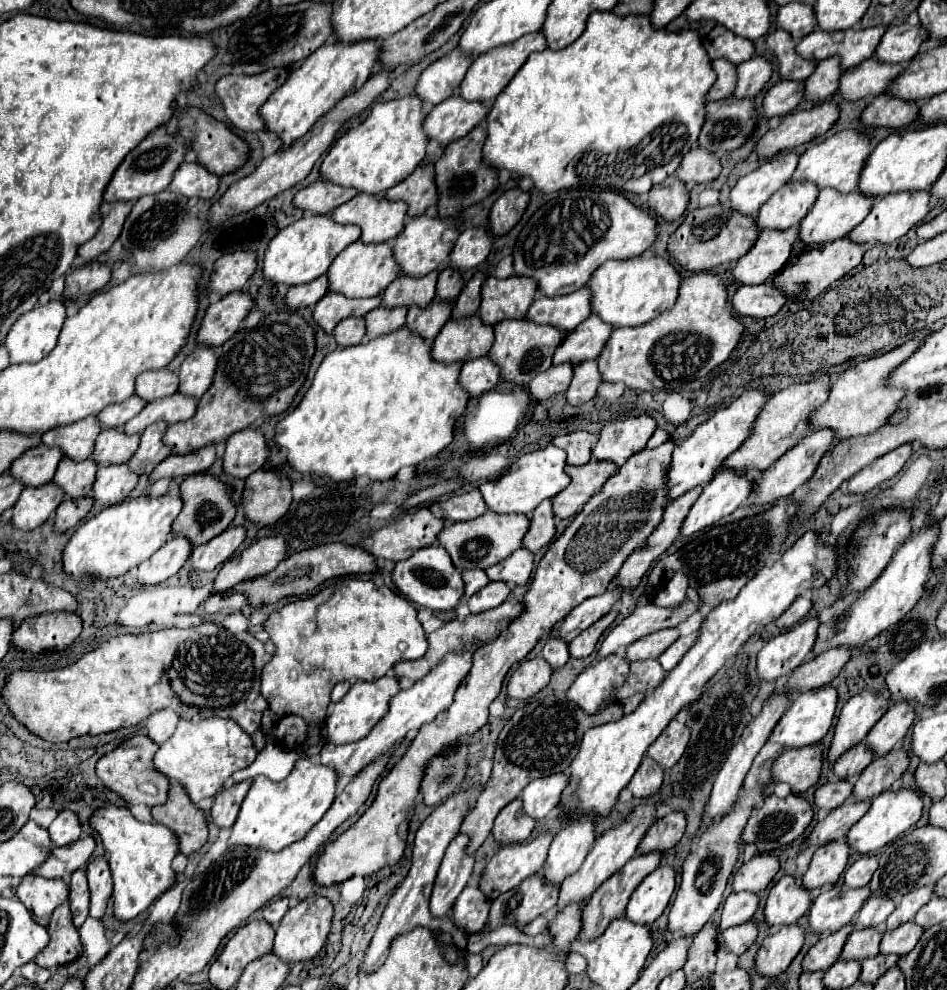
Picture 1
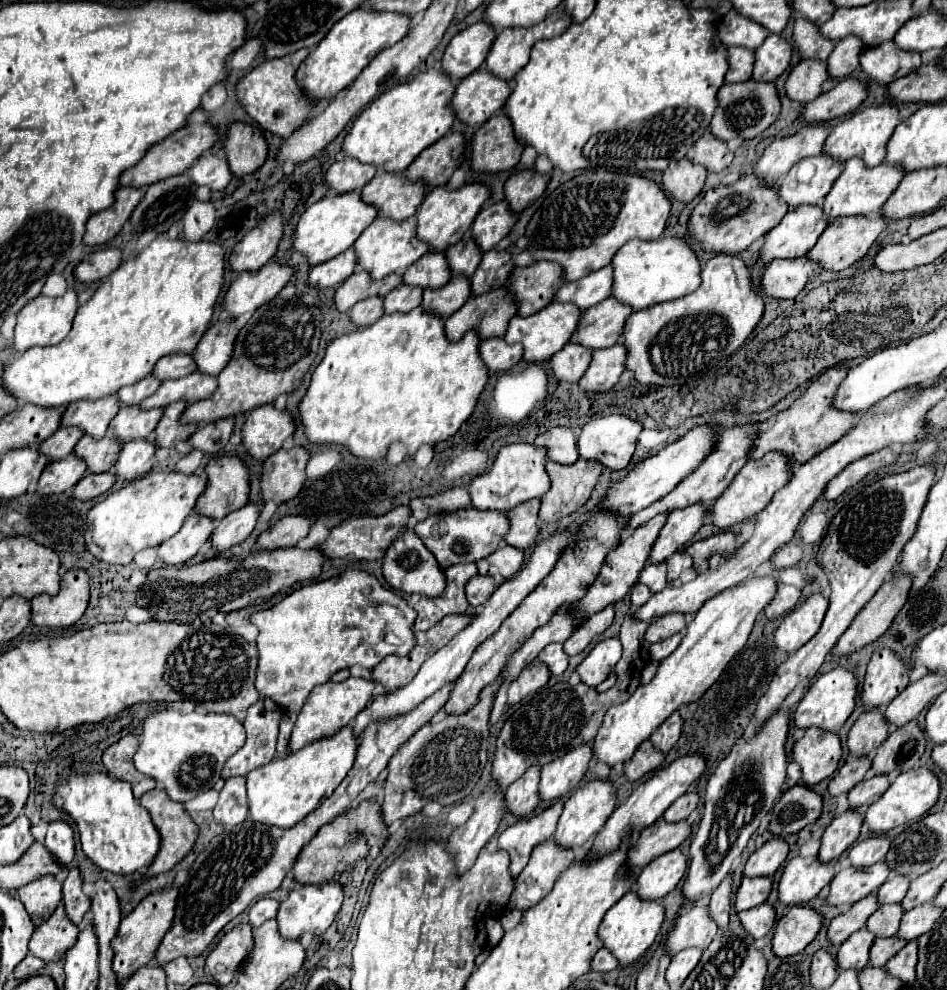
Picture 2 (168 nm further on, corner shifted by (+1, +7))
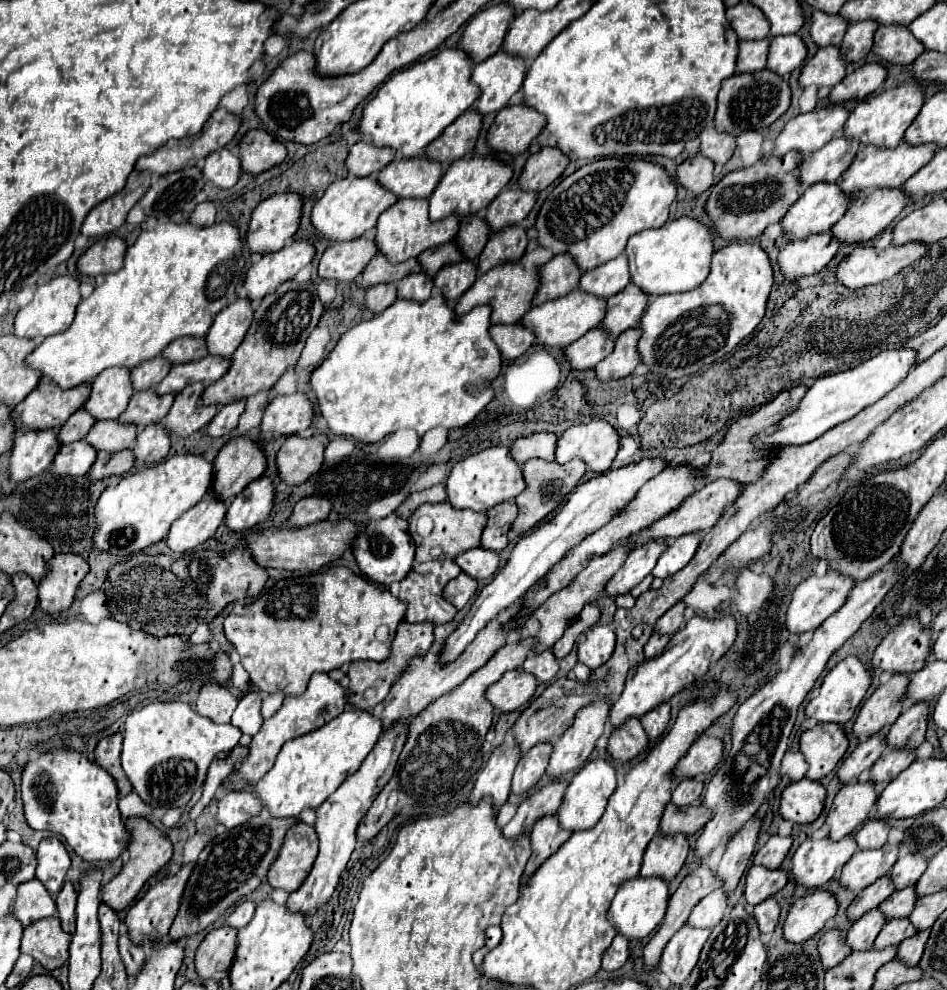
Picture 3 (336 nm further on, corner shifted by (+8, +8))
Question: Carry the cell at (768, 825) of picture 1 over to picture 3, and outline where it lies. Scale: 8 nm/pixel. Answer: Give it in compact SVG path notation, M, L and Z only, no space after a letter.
M801 779L791 783L781 793L779 813L791 823L811 823L819 817L825 805L825 789L819 781Z

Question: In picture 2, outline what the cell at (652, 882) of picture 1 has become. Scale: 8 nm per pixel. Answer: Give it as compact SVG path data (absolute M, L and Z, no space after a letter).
M676 848L670 850L650 864L646 864L638 876L638 896L642 900L662 900L676 888L688 868L686 854Z

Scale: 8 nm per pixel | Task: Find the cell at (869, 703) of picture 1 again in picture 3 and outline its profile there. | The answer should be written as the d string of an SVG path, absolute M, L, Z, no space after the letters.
M915 617L905 619L899 627L877 645L871 665L889 675L911 675L925 665L925 657L931 653L929 629Z

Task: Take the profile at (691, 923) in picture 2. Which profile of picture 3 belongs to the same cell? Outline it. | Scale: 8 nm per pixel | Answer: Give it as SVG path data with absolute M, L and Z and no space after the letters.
M713 891L707 897L703 897L691 911L687 925L689 927L701 927L701 929L713 929L721 917L723 911L727 907L727 897L723 895L723 891Z

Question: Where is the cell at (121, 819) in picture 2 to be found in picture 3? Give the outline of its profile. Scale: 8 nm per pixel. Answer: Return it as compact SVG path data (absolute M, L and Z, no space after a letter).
M59 749L59 751L41 755L37 761L29 761L23 771L21 797L23 797L25 819L27 819L29 827L49 829L49 831L61 835L67 841L67 845L83 861L89 861L93 865L119 859L131 841L131 835L129 835L129 831L125 831L119 807L117 807L119 789L117 789L115 779L107 771L103 771L99 765L93 765L91 761L87 761L87 757L81 753Z

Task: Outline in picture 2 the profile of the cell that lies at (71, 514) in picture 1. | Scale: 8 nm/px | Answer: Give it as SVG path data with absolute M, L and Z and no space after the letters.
M102 472L102 474L98 474L98 476L86 474L86 476L78 482L78 486L76 486L76 490L74 490L74 498L78 498L78 500L92 500L92 498L108 492L108 490L116 484L116 480L118 480L118 478L114 478L112 472Z

